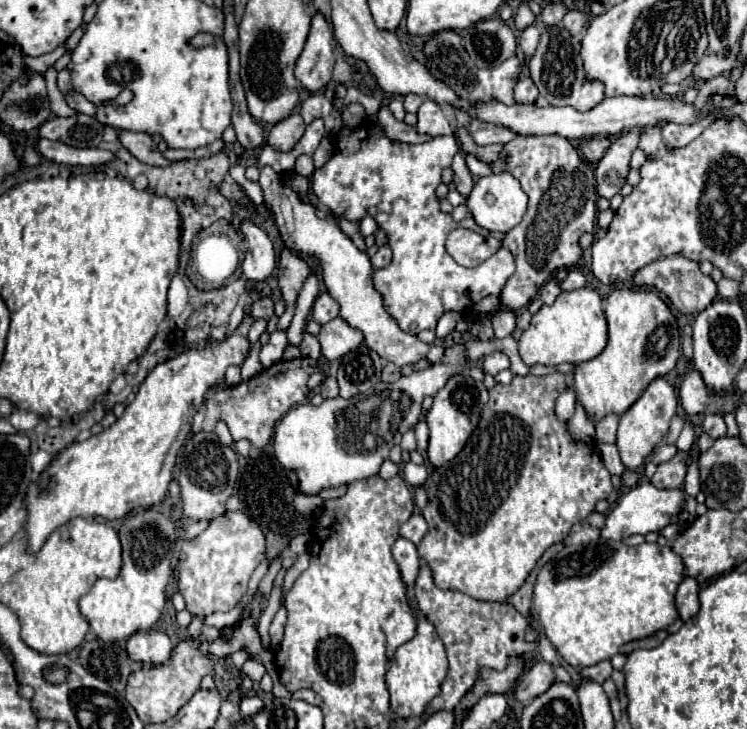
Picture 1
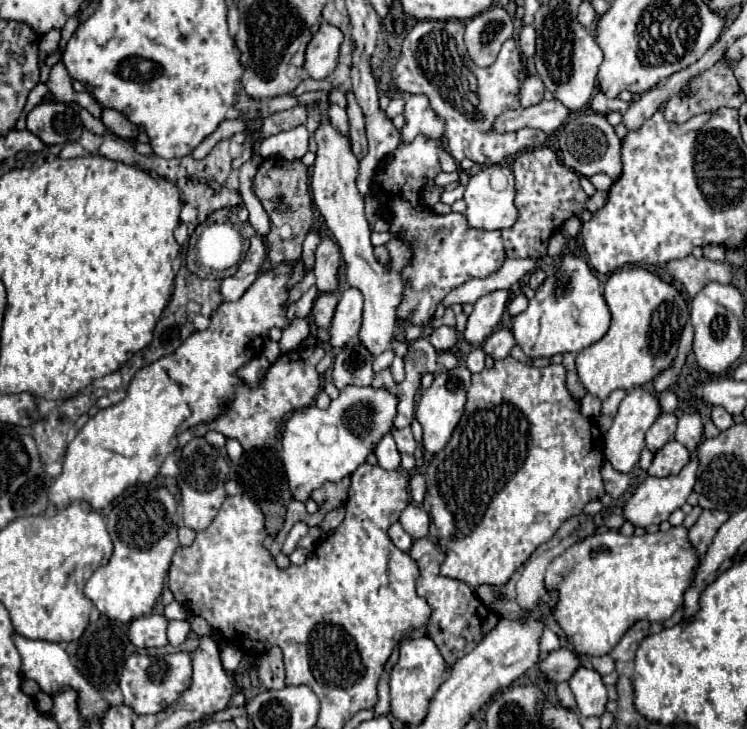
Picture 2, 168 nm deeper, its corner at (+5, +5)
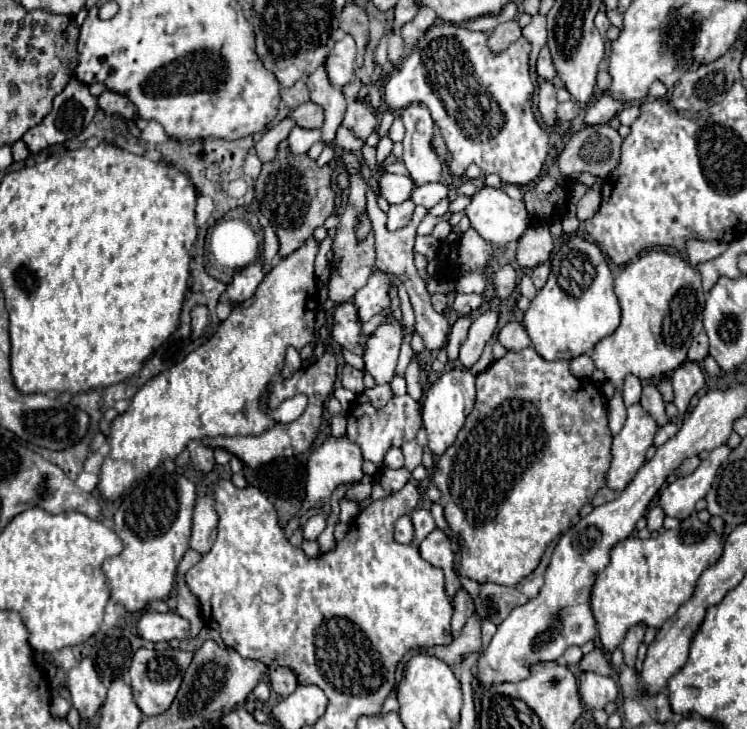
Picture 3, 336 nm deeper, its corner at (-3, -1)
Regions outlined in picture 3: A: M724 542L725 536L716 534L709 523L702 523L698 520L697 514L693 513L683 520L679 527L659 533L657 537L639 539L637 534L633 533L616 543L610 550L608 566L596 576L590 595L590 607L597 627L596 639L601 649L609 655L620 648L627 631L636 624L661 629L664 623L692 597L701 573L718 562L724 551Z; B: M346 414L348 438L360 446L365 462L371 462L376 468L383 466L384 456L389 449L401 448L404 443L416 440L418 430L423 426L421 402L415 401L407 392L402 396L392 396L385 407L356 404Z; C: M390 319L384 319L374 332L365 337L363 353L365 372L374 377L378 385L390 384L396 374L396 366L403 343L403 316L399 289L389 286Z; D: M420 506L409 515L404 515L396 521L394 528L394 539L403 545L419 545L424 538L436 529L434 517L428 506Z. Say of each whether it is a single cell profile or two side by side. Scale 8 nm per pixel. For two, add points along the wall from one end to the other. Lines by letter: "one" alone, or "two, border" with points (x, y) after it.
A: one
B: one
C: one
D: two, border (409, 515), (413, 526), (414, 542)

